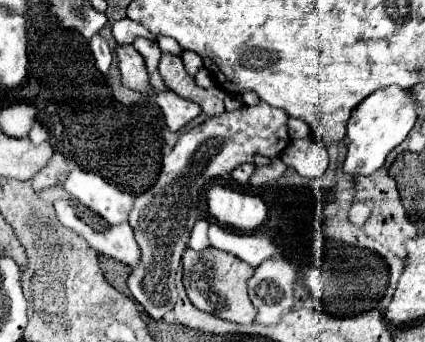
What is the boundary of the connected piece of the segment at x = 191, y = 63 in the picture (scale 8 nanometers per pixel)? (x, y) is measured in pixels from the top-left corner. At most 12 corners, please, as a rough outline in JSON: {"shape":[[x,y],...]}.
{"shape":[[184,50],[181,55],[186,71],[195,77],[203,66],[197,53]]}

